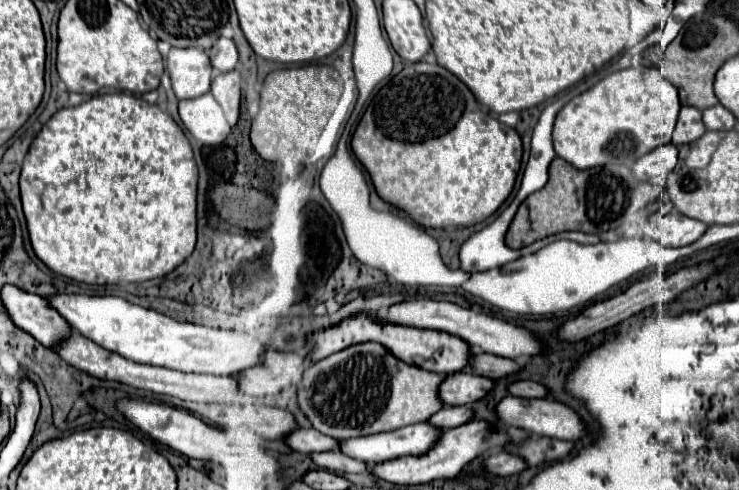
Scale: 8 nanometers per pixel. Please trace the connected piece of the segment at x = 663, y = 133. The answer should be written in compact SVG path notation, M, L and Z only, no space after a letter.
M624 69L604 77L586 93L574 97L556 117L554 149L576 169L606 163L632 165L638 157L670 143L680 113L678 89L658 69Z

